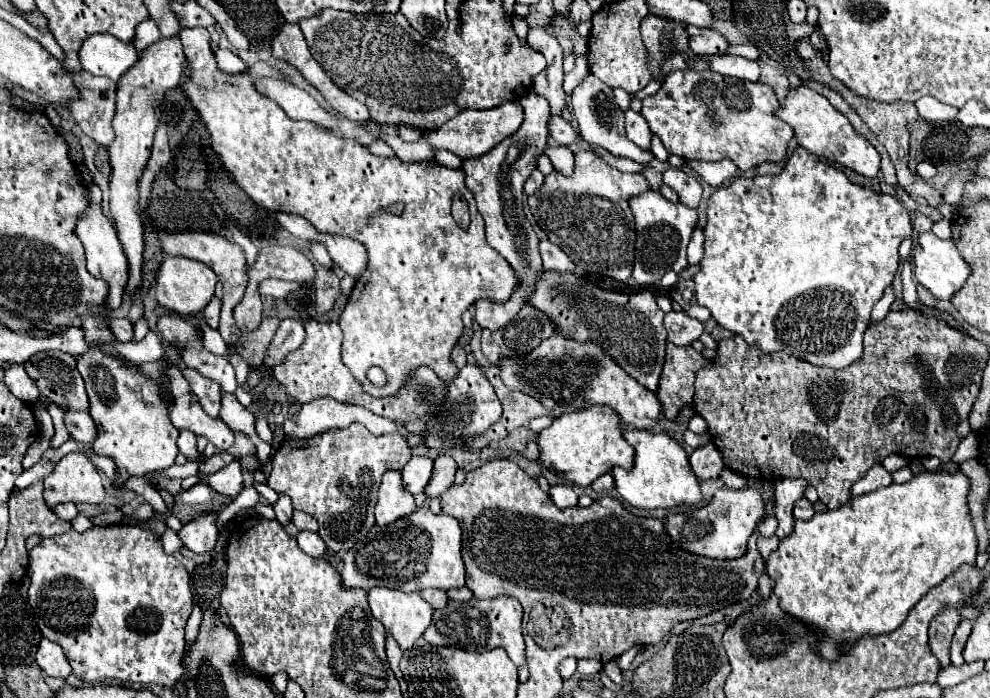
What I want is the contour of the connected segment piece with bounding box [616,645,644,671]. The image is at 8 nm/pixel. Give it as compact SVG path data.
M634 645L634 647L630 647L626 653L622 653L622 655L616 659L616 661L618 661L618 665L620 665L620 669L622 669L622 671L626 671L626 669L630 667L630 663L634 661L634 657L636 657L642 649L644 649L642 645Z

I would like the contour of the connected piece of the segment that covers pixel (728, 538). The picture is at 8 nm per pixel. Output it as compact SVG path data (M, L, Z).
M722 487L714 493L712 501L692 513L672 513L666 517L664 527L668 535L686 551L712 557L712 559L736 559L746 553L746 543L756 527L766 517L766 503L756 487L746 487L740 491Z

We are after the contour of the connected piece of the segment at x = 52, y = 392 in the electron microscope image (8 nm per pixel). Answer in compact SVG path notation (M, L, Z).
M62 351L38 353L24 367L40 393L60 409L88 411L88 395L72 355Z

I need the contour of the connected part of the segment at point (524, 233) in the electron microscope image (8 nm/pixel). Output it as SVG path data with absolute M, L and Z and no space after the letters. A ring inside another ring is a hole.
M528 93L526 97L522 97L520 105L524 107L524 123L520 125L520 131L516 131L516 135L510 135L508 139L498 143L490 153L482 157L462 161L462 169L466 171L466 187L472 191L478 211L486 223L486 239L512 265L512 269L516 271L520 279L520 287L510 301L506 303L492 303L486 299L476 301L474 317L478 325L492 331L504 327L516 317L524 299L534 291L534 281L538 273L542 271L542 259L538 253L538 237L524 215L522 195L524 195L524 179L528 179L528 175L538 167L536 161L540 155L544 155L544 149L548 147L550 107L544 97L534 93Z

